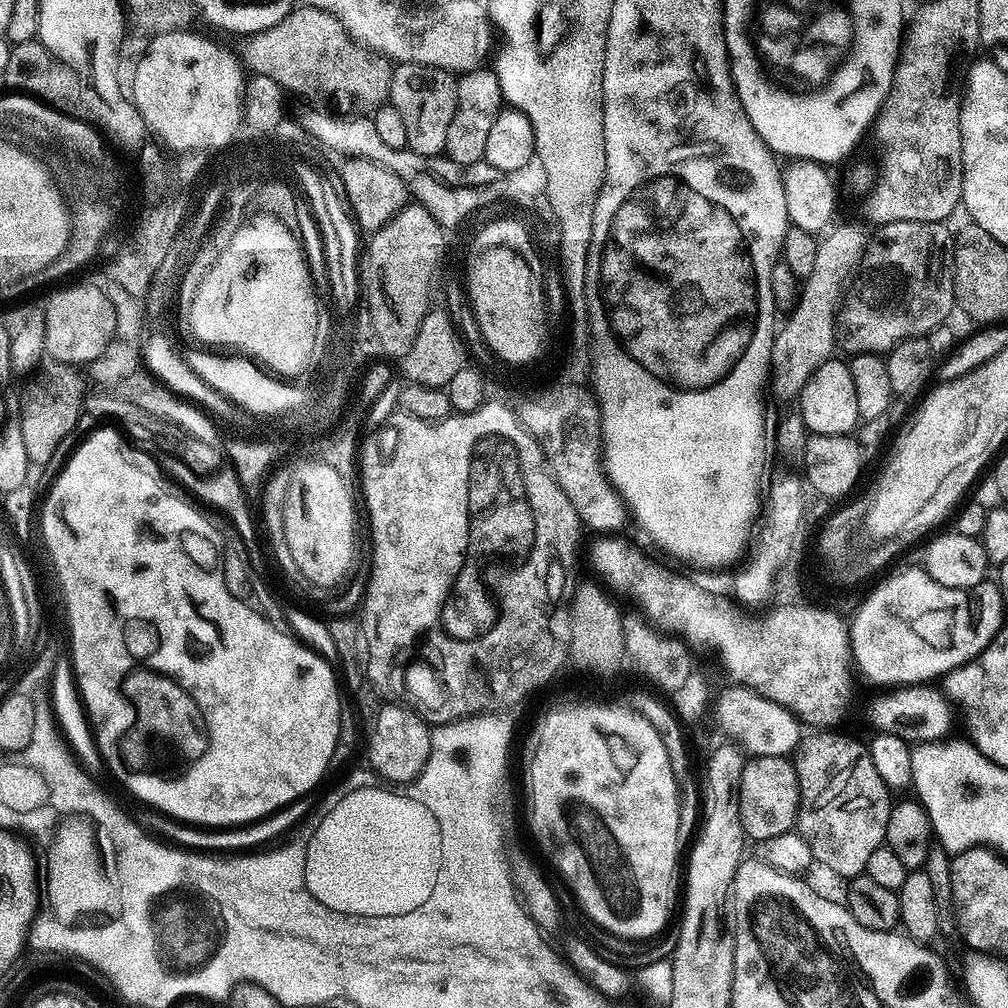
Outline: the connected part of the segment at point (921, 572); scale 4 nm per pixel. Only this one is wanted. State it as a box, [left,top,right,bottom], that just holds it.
[850,566,1006,686]

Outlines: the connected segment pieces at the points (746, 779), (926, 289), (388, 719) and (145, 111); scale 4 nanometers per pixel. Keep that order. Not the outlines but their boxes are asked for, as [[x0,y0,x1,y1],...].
[[740,756,799,842],[834,219,957,357],[368,702,430,786],[131,30,246,154]]

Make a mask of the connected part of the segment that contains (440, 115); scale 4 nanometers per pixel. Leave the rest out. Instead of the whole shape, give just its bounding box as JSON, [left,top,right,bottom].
[388,64,458,156]

